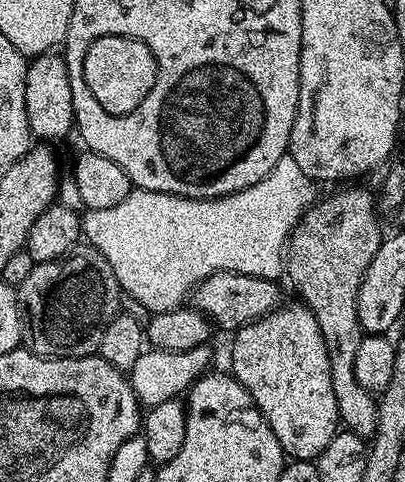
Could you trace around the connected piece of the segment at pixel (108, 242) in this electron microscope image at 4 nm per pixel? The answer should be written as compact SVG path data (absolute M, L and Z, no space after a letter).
M287 157L276 161L272 173L268 173L268 177L264 177L256 185L252 185L243 191L238 191L234 195L225 195L223 199L186 199L182 195L169 195L168 193L139 191L137 189L131 190L130 195L124 197L124 201L120 201L118 205L111 205L108 209L86 211L80 219L80 231L84 239L90 242L87 244L93 250L99 251L108 261L108 265L112 265L112 273L116 273L116 281L119 288L125 294L127 291L146 310L146 313L174 311L189 300L186 299L189 295L191 298L192 292L199 284L221 271L234 271L238 275L255 275L261 279L277 280L279 278L278 274L281 276L284 271L284 256L287 254L290 236L294 234L294 228L303 222L306 213L315 206L316 200L314 198L317 197L318 191L314 187L317 187L315 180L309 179L304 173L304 169L300 169L300 165L296 165L294 159Z

